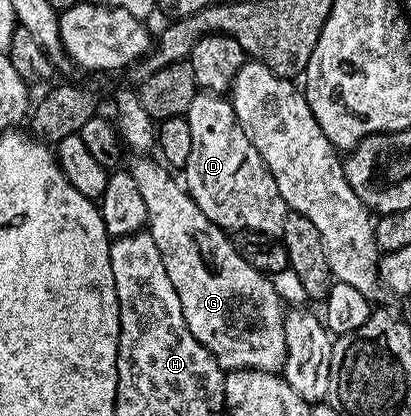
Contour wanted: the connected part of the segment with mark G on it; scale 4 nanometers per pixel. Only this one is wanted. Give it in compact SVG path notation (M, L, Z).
M132 154L130 158L129 174L145 200L146 230L150 231L153 241L157 241L161 261L165 261L165 273L169 273L169 281L173 281L173 289L177 289L177 301L181 301L181 313L185 313L185 325L189 325L189 333L193 333L193 337L197 337L197 341L201 341L201 345L209 349L209 353L224 372L278 372L287 356L283 324L285 304L279 298L270 278L253 269L253 265L249 265L249 261L245 261L237 253L231 243L231 235L224 228L209 221L205 213L201 213L186 186L180 180L178 183L166 166L158 162L155 164L151 160L153 158L146 154Z

